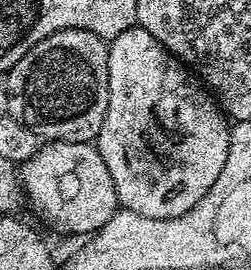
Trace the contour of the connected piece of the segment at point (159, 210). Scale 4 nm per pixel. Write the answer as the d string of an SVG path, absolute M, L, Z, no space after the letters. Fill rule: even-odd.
M138 24L130 26L125 32L121 32L121 36L110 39L107 51L109 52L109 108L105 116L105 124L97 139L97 149L105 160L105 168L109 168L109 176L113 176L120 207L137 212L142 218L180 217L183 213L189 212L189 208L193 208L193 204L197 204L197 200L201 200L209 192L209 188L216 183L217 176L221 176L221 168L225 168L225 156L229 156L231 143L229 119L214 97L196 81L192 71L175 55L170 54L153 36L149 36L149 32L145 32L142 26Z

